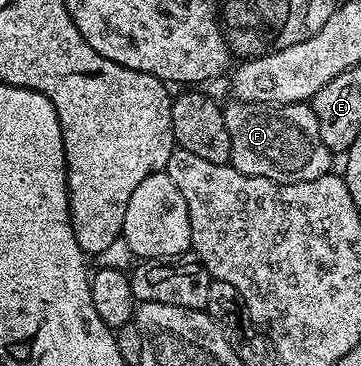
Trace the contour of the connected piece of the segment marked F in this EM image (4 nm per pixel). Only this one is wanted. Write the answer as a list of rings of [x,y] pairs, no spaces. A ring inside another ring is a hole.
[[[230,100],[230,103],[225,103],[222,115],[228,128],[228,136],[232,136],[232,156],[229,165],[235,166],[240,172],[284,184],[316,180],[331,173],[332,155],[328,148],[324,148],[324,140],[320,140],[320,124],[314,115],[313,105],[297,102],[283,106],[256,106],[249,102]]]

